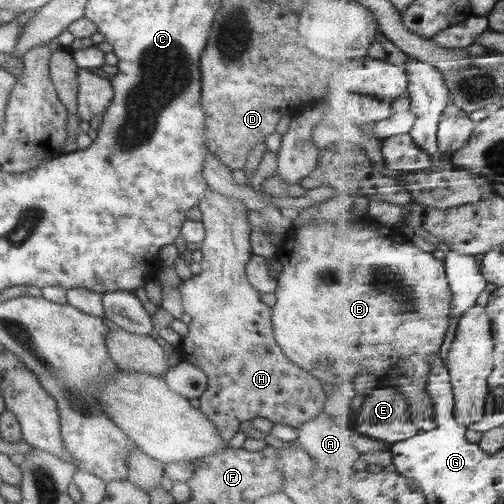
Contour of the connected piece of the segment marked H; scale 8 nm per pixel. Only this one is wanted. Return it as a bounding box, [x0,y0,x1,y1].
[177,187,328,442]

